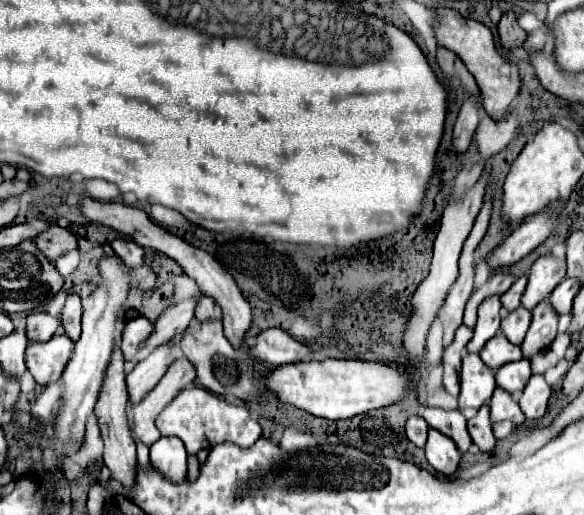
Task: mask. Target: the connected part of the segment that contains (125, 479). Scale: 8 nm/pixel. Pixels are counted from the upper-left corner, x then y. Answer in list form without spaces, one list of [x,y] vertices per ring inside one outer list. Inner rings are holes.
[[[116,347],[94,413],[98,417],[98,425],[100,425],[102,439],[104,439],[104,465],[110,469],[110,477],[114,481],[130,489],[134,487],[134,481],[136,481],[136,443],[130,437],[130,427],[126,421],[126,405],[128,405],[128,391],[126,391],[124,357],[122,357],[120,347]]]

